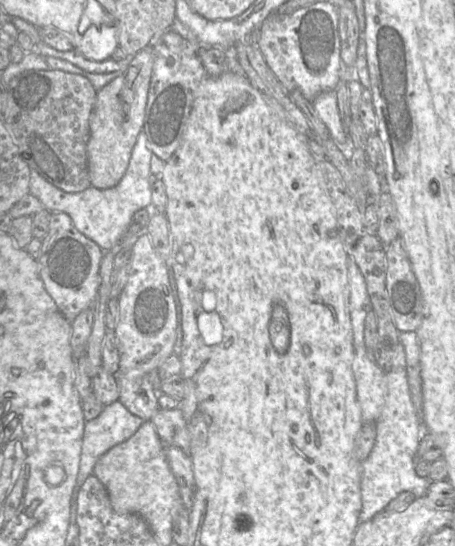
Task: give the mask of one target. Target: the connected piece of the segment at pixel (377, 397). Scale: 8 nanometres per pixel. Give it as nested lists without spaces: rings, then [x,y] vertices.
[[[348,256],[349,313],[353,330],[352,370],[362,423],[373,423],[376,439],[373,449],[361,465],[360,511],[358,523],[369,521],[382,512],[400,493],[409,491],[416,498],[426,496],[431,481],[415,472],[416,456],[422,435],[422,423],[413,406],[406,370],[404,347],[398,339],[389,369],[381,369],[371,358],[364,340],[367,314],[372,310],[365,279],[355,261]]]

